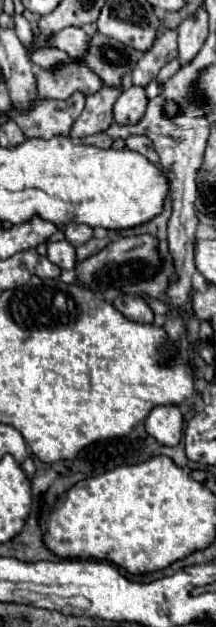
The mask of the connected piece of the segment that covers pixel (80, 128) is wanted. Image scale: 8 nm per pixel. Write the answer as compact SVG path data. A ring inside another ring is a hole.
M105 86L101 92L87 98L81 116L75 120L71 128L71 138L85 138L107 130L113 124L113 104L119 96L121 88Z

